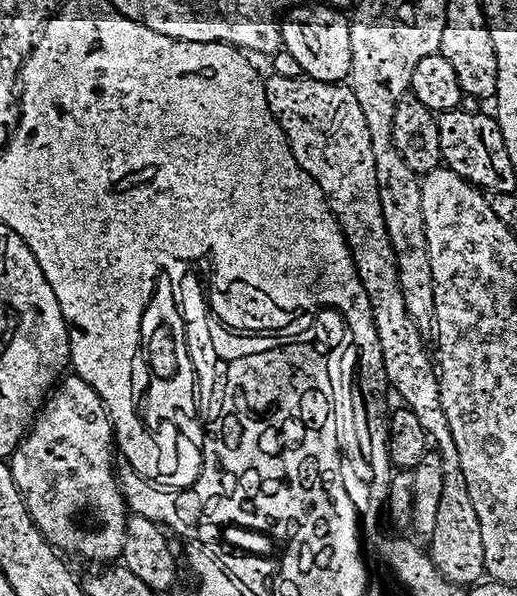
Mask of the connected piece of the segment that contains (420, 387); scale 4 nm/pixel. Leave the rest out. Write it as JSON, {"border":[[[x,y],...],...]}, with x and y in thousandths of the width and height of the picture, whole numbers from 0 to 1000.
{"border":[[[586,124],[576,128],[538,128],[520,126],[511,134],[511,156],[515,158],[515,171],[522,191],[538,205],[538,211],[549,220],[549,232],[557,237],[561,252],[569,258],[569,265],[576,272],[576,279],[584,279],[584,285],[592,285],[592,292],[600,292],[600,299],[607,299],[611,310],[623,319],[623,326],[634,341],[634,351],[642,354],[642,364],[658,379],[658,388],[665,391],[665,403],[673,409],[673,421],[681,424],[681,436],[689,441],[689,458],[700,473],[700,480],[712,495],[712,505],[720,515],[720,542],[727,545],[727,559],[731,560],[731,574],[735,576],[735,592],[739,594],[739,607],[743,609],[743,631],[747,638],[766,649],[766,658],[776,664],[779,676],[793,688],[801,688],[801,695],[809,695],[809,708],[816,708],[816,715],[826,721],[830,733],[839,745],[859,745],[859,738],[867,738],[870,715],[863,701],[863,688],[855,685],[851,673],[851,633],[847,629],[845,612],[828,599],[828,584],[820,579],[822,559],[805,545],[801,534],[793,534],[793,527],[785,517],[778,480],[770,466],[770,453],[766,451],[766,435],[762,433],[762,419],[754,413],[754,393],[747,386],[747,372],[739,366],[739,339],[731,339],[731,292],[723,292],[723,245],[716,245],[716,211],[708,211],[708,191],[700,191],[700,178],[692,171],[692,164],[685,158],[685,151],[665,138],[640,141],[638,138],[623,138],[621,134],[603,134]]]}

